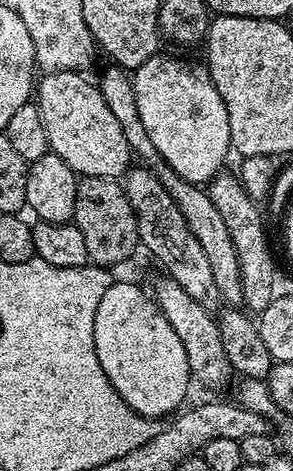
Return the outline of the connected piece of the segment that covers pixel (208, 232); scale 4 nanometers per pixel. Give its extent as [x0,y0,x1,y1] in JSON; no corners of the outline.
[99,67,245,306]

